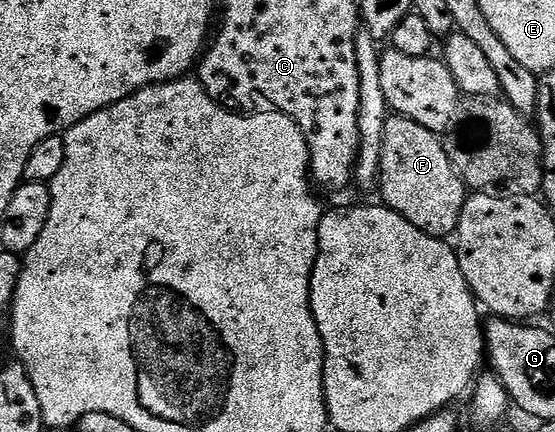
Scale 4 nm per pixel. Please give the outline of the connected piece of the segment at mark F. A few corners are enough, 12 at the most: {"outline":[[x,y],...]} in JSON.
{"outline":[[391,115],[380,200],[432,237],[456,234],[467,188],[438,134]]}

